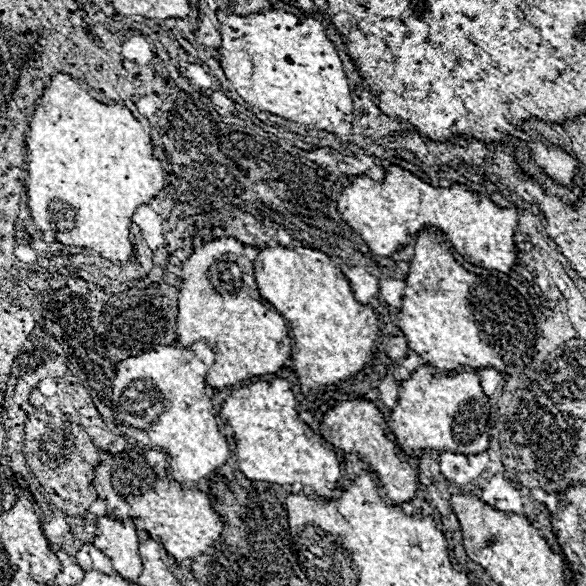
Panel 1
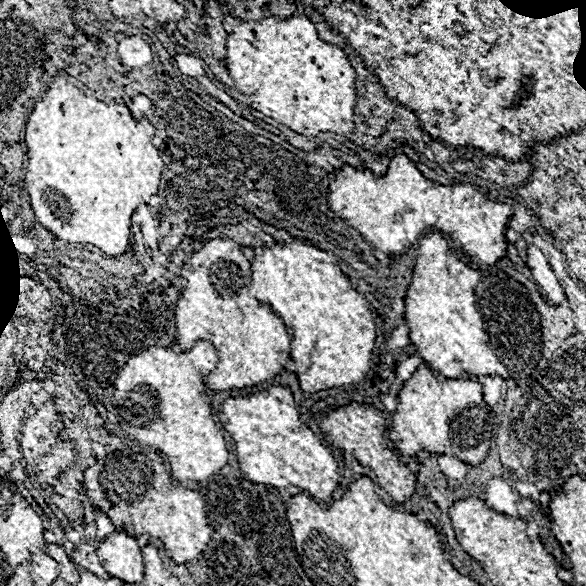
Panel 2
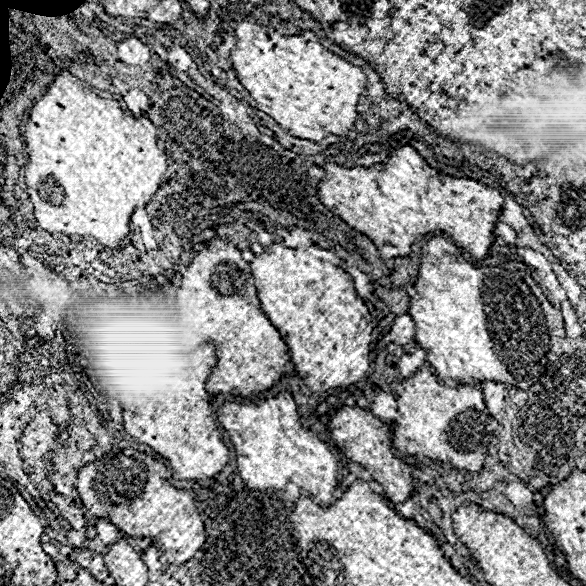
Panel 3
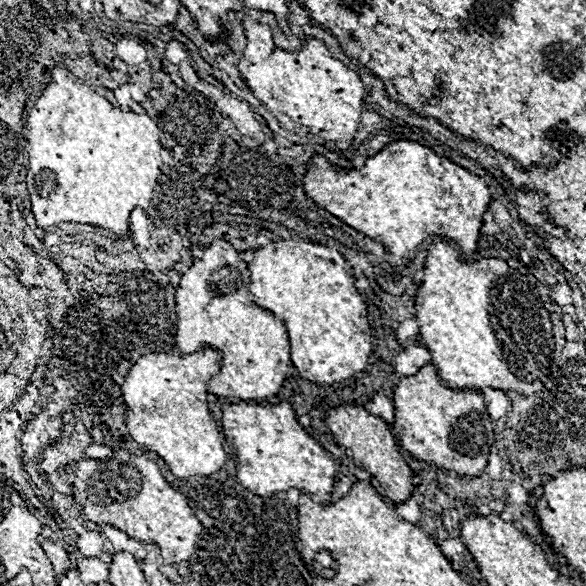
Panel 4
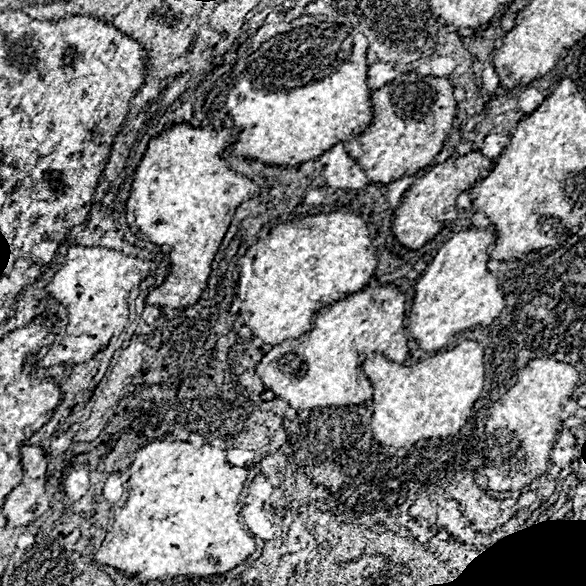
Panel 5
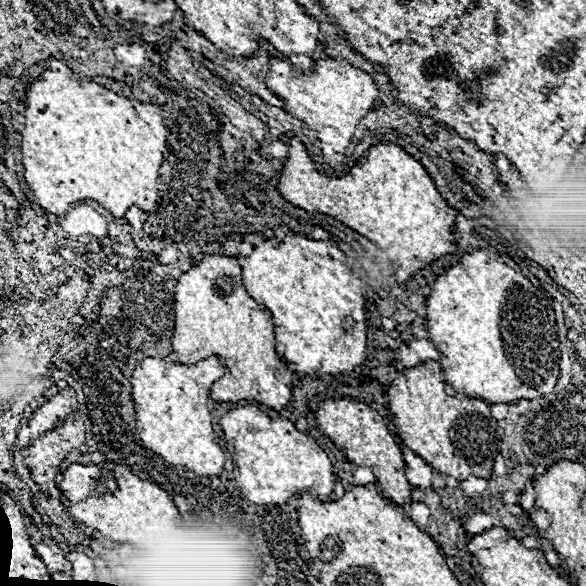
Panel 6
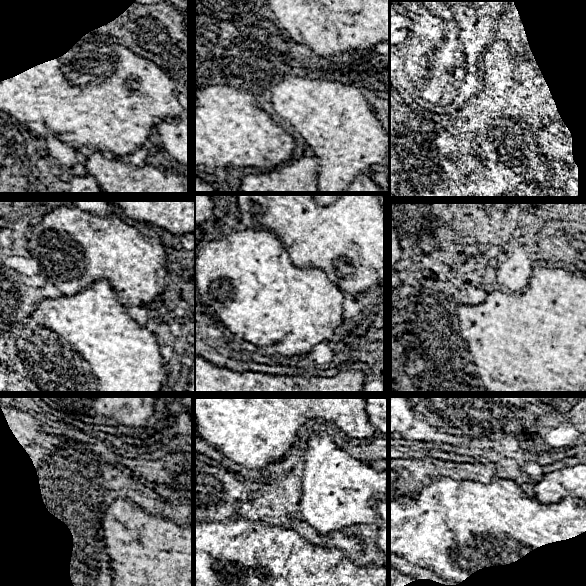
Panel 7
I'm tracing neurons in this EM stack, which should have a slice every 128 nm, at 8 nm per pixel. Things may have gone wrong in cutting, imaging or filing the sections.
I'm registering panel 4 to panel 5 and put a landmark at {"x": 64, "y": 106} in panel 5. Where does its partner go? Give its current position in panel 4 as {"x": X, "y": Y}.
{"x": 508, "y": 90}

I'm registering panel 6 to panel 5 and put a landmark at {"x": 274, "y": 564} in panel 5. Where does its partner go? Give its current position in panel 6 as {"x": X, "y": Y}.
{"x": 27, "y": 239}

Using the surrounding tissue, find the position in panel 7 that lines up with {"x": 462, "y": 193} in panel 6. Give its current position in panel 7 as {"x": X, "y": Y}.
{"x": 186, "y": 468}

